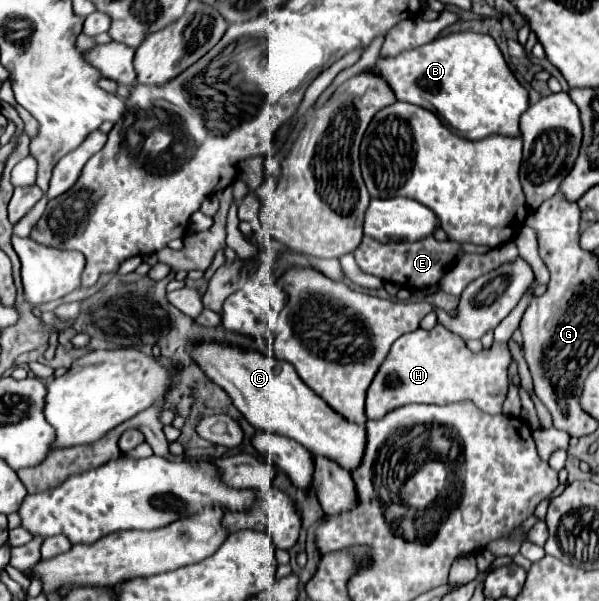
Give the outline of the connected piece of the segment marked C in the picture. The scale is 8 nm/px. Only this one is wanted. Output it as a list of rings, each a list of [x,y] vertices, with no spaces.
[[[197,344],[189,348],[191,356],[203,368],[207,378],[219,384],[233,400],[235,408],[257,430],[275,432],[303,444],[313,456],[337,462],[347,472],[355,472],[367,446],[367,430],[345,420],[321,396],[311,392],[289,362],[275,360],[261,352],[243,352],[225,344]]]

